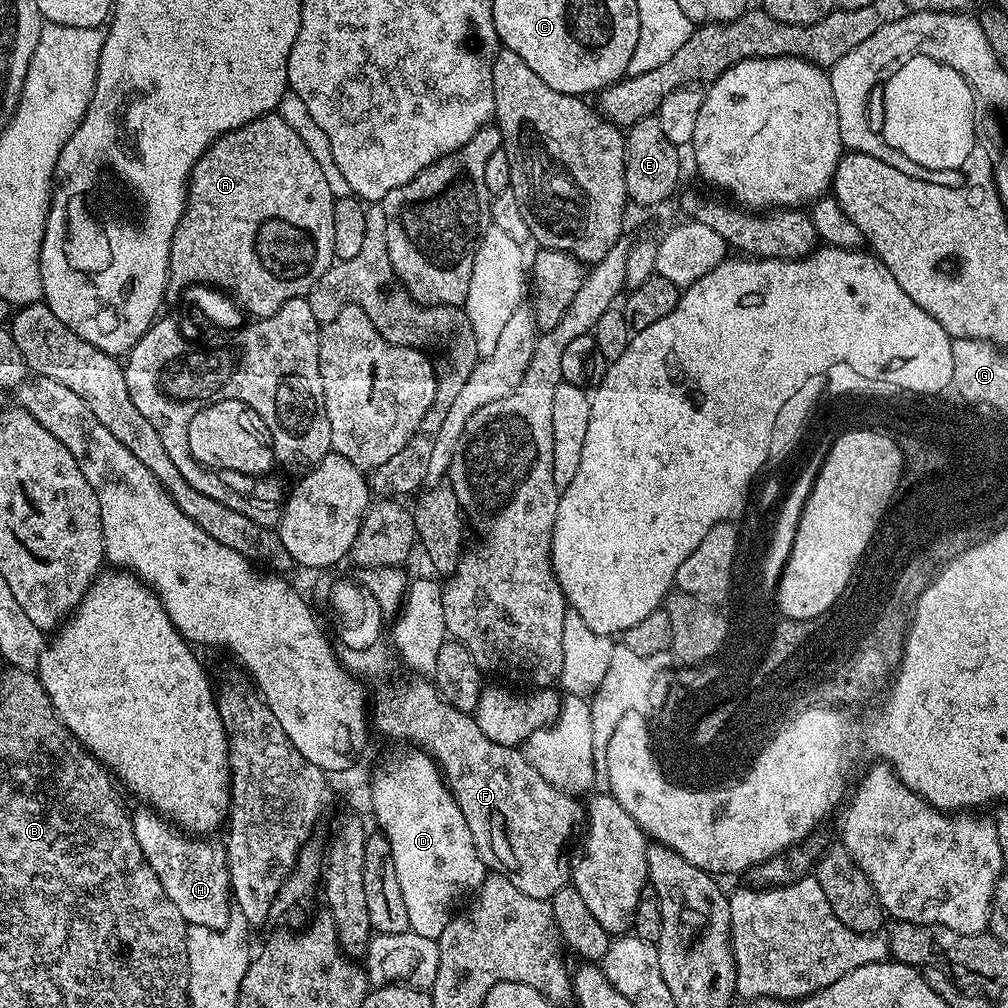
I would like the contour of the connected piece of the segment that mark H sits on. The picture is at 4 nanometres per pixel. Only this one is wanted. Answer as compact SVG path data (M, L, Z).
M140 806L137 812L131 813L134 826L134 838L138 838L138 846L142 846L142 854L146 854L146 862L158 874L158 882L162 882L162 890L166 890L166 898L182 910L182 918L189 925L209 930L224 930L229 927L228 919L234 916L234 901L232 887L228 877L228 853L223 847L211 844L211 839L197 838L192 834L185 834L176 824L169 822L161 813L148 806Z

